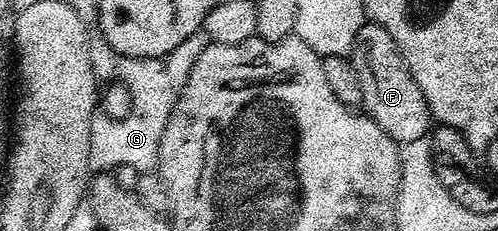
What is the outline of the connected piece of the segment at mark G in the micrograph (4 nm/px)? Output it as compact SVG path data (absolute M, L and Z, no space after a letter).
M99 33L90 36L89 48L92 69L98 80L114 81L127 87L130 99L129 111L121 119L112 118L104 111L94 112L88 138L90 174L104 174L123 165L129 165L141 174L154 172L158 165L159 141L179 94L168 76L164 60L121 55L111 49L110 43Z

